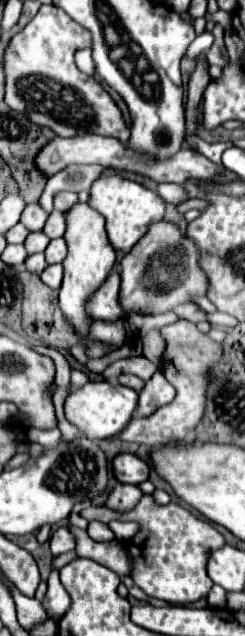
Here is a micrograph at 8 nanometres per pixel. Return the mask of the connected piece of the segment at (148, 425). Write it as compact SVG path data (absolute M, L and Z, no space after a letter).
M177 319L171 325L165 325L159 329L161 337L165 339L165 353L163 353L163 375L167 381L175 387L177 395L171 403L155 411L153 415L145 419L131 419L129 425L123 429L119 437L123 441L143 443L153 449L159 449L171 441L181 441L193 435L193 429L203 417L205 401L207 401L207 389L209 389L209 373L223 357L223 345L209 339L205 333L197 329L195 323L187 319Z

